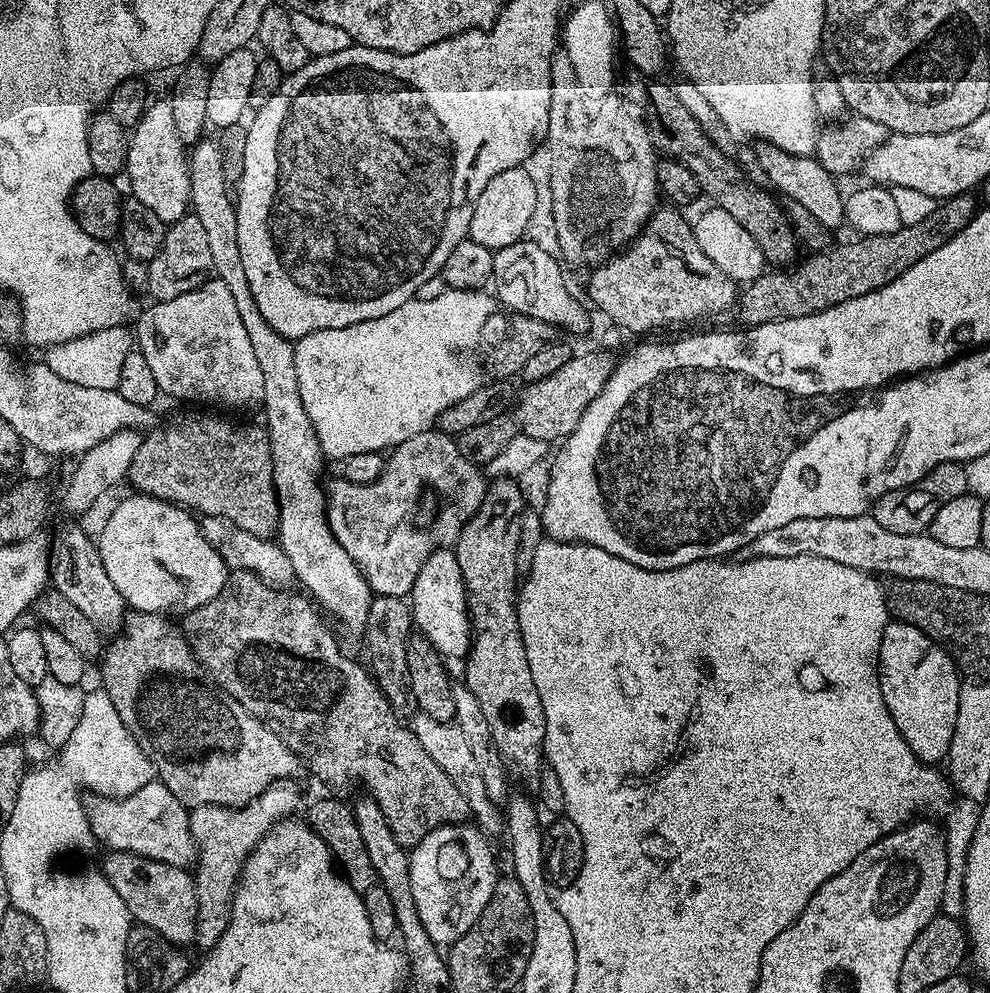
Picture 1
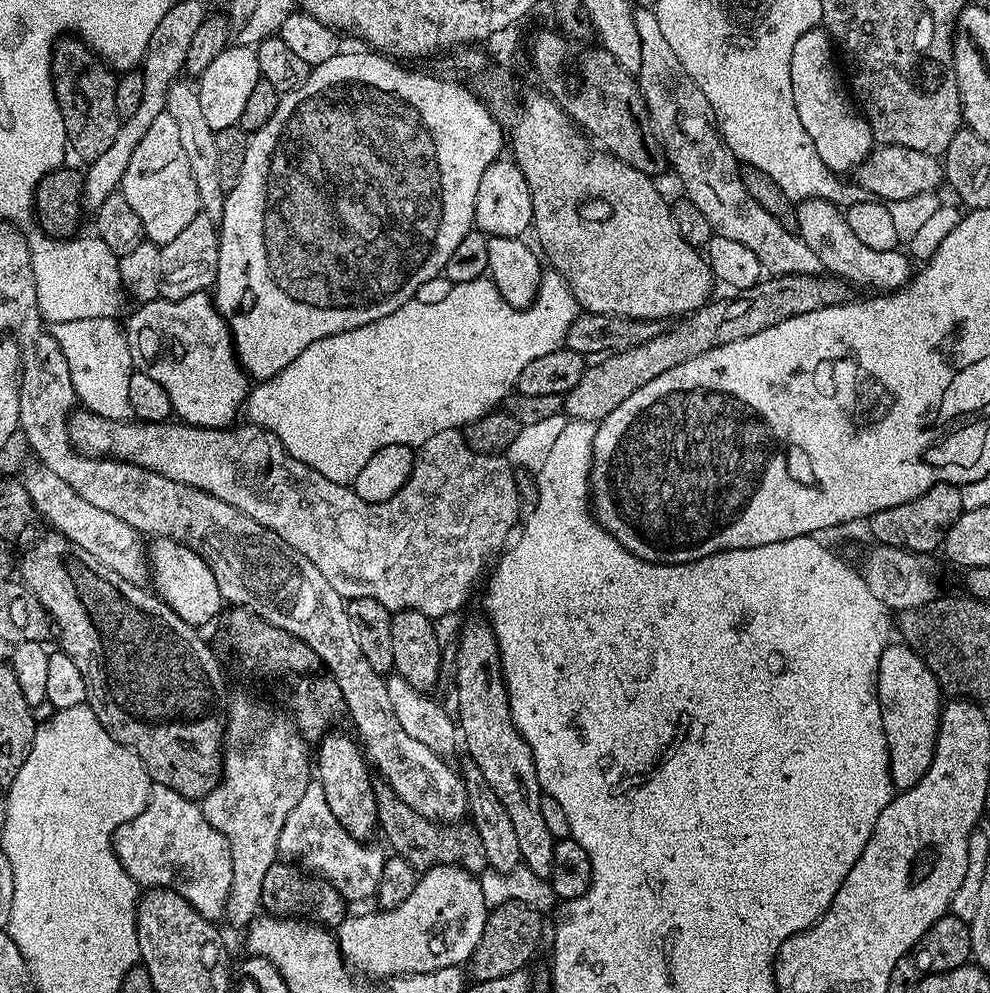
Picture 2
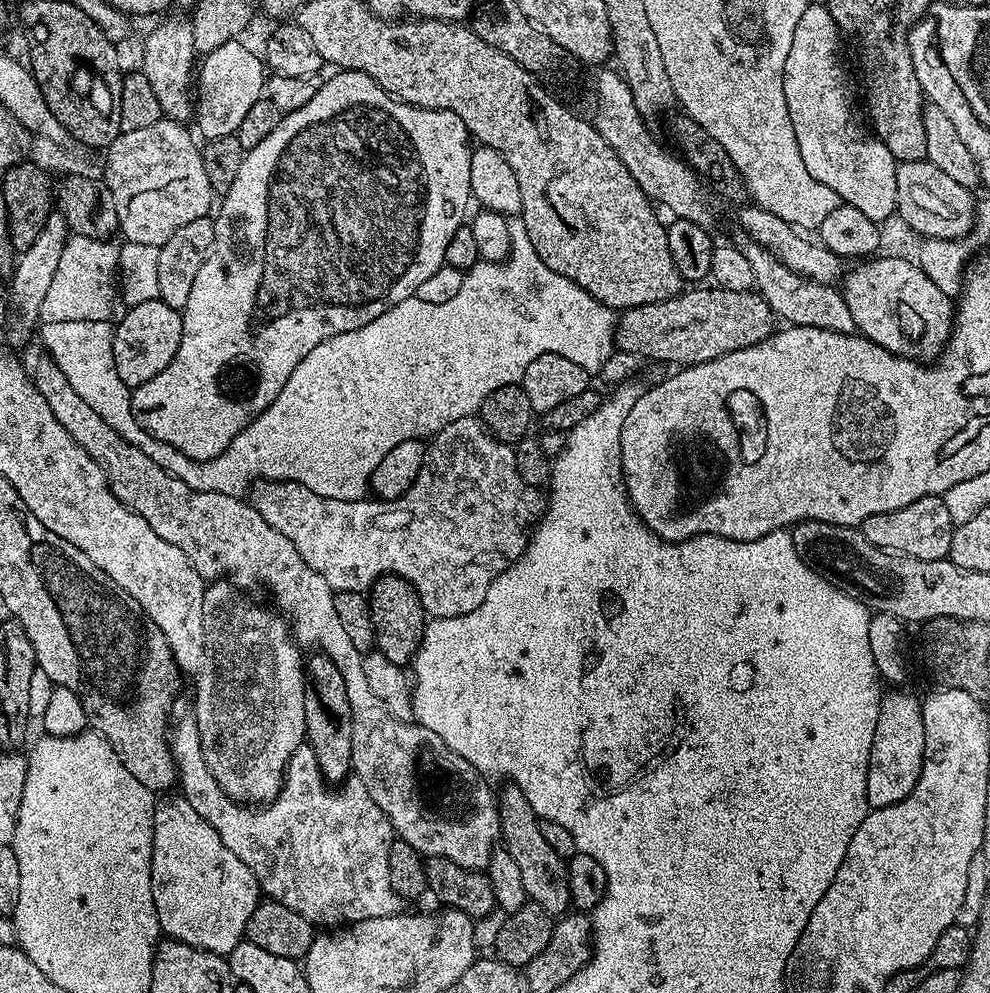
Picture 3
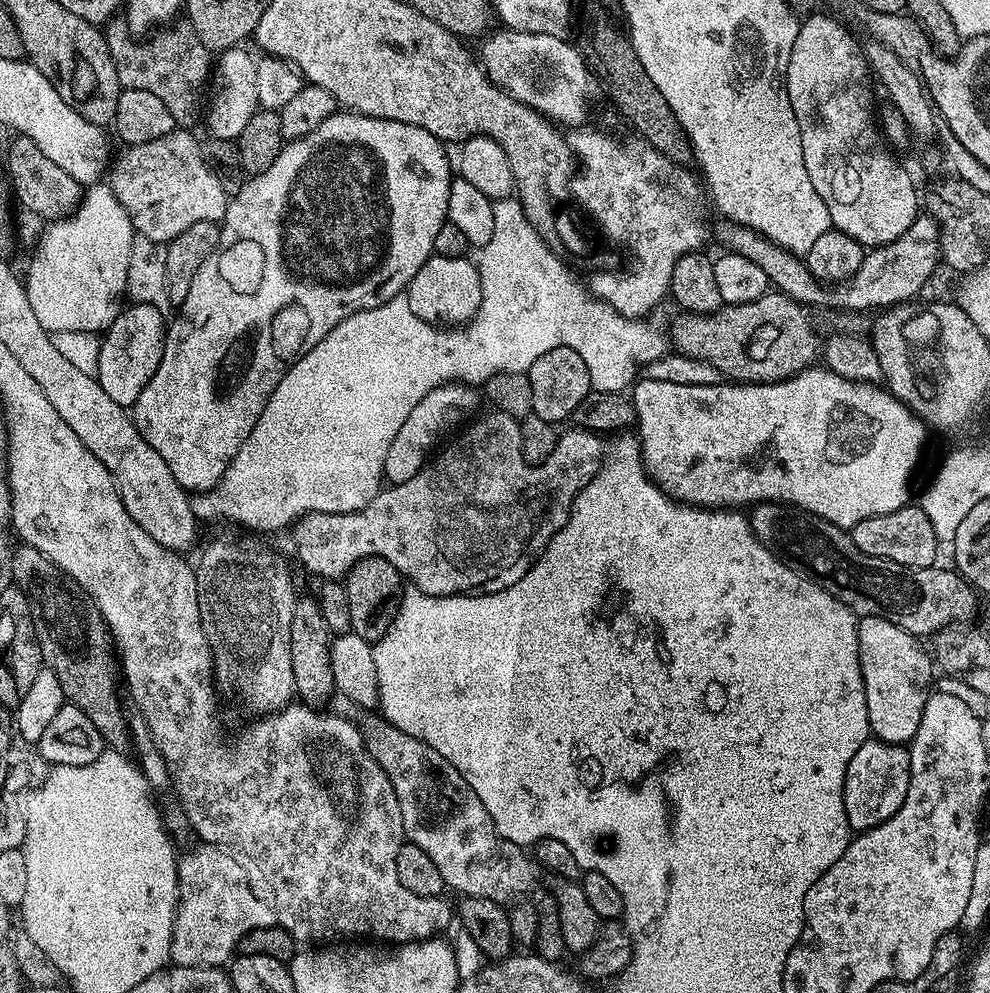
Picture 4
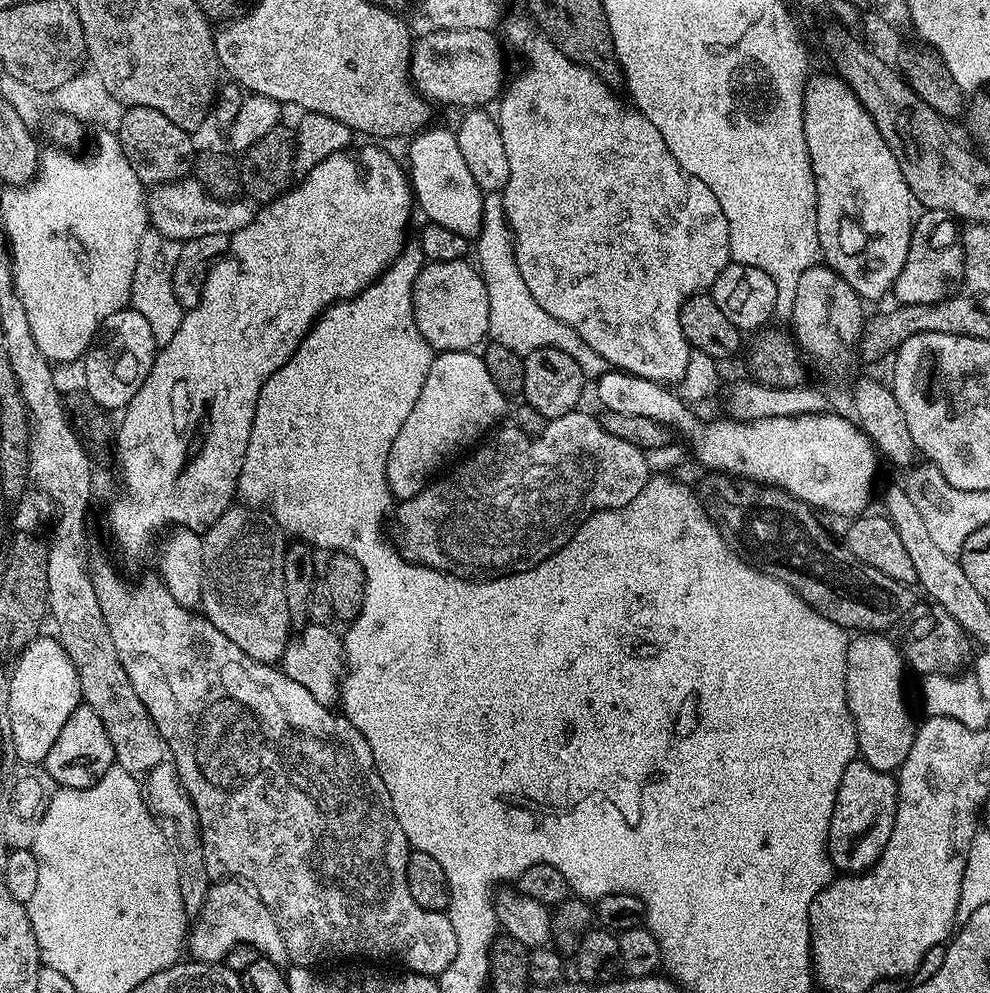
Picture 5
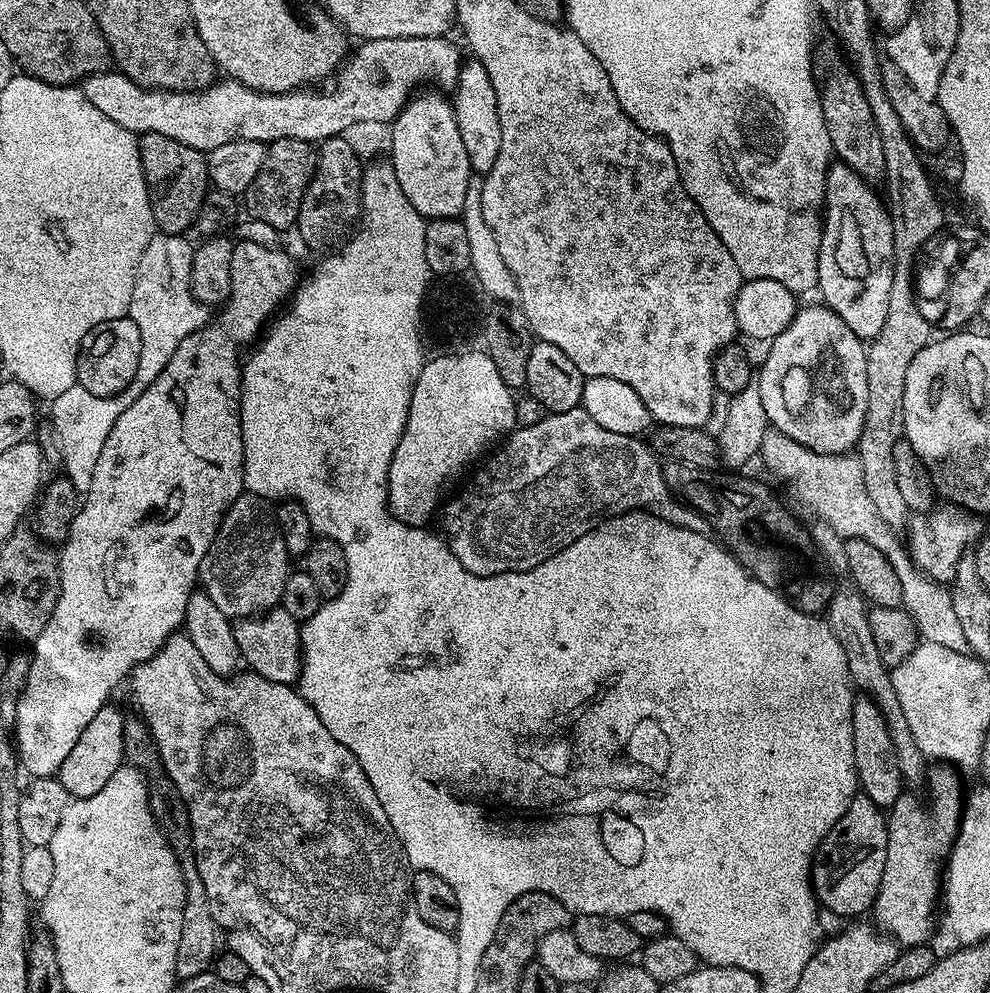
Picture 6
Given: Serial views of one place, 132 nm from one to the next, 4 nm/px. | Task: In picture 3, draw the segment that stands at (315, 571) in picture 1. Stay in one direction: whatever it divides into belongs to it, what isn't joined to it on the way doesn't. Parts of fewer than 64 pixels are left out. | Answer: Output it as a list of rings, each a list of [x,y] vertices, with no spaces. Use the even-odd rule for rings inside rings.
[[[191,19],[164,20],[144,40],[145,78],[154,86],[158,106],[162,106],[164,116],[170,120],[188,122],[194,116],[194,65],[198,53],[194,46]],[[193,63],[193,64],[192,64]]]

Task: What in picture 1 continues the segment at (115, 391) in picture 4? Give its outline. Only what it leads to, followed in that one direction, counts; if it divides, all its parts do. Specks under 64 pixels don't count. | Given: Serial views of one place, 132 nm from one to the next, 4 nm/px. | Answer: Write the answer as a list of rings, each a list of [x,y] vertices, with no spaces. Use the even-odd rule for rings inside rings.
[[[209,278],[200,285],[199,288],[190,290],[178,298],[161,300],[149,303],[149,308],[140,316],[140,325],[134,328],[134,336],[138,341],[138,352],[144,355],[144,364],[148,367],[148,372],[152,375],[151,383],[155,385],[161,393],[173,396],[176,400],[209,400],[212,404],[225,404],[228,408],[252,408],[263,405],[263,376],[261,367],[258,366],[258,359],[254,356],[254,349],[250,342],[250,335],[243,326],[243,320],[234,302],[234,297],[227,288],[224,281],[217,278]]]

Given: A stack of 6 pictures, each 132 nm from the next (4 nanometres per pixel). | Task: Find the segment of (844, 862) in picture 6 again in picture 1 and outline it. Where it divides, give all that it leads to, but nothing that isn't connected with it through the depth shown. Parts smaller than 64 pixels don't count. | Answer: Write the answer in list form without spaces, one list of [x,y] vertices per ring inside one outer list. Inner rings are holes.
[[[893,619],[886,626],[880,643],[880,685],[896,725],[925,763],[947,757],[951,740],[957,734],[961,673],[952,653],[916,624]],[[957,672],[957,673],[956,673]]]

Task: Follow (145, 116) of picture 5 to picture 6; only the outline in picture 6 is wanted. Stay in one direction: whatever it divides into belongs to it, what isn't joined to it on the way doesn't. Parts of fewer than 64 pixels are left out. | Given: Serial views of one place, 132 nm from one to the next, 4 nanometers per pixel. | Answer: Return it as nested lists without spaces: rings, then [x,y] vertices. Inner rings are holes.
[[[153,132],[143,133],[138,143],[155,227],[171,236],[180,236],[187,228],[193,227],[204,196],[210,191],[205,153],[194,150],[190,146],[182,146],[182,142],[174,142],[174,138],[166,138],[166,134]]]

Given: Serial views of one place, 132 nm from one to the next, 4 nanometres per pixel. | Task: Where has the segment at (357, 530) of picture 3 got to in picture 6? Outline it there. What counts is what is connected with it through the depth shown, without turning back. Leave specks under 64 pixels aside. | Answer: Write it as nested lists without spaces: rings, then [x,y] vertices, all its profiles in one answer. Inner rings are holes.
[[[583,406],[546,414],[538,426],[517,427],[476,470],[472,481],[443,505],[438,516],[444,543],[470,574],[497,576],[530,570],[582,538],[596,524],[623,512],[648,512],[679,528],[709,531],[708,521],[699,512],[673,496],[661,461],[643,439],[602,430]]]

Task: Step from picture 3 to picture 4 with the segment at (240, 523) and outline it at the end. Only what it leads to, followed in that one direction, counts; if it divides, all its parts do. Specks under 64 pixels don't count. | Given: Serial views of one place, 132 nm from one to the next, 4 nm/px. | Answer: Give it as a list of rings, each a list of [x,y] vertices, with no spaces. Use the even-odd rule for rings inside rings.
[[[375,719],[362,724],[364,745],[392,783],[402,810],[407,843],[418,846],[418,850],[426,850],[434,866],[438,866],[438,874],[442,874],[445,885],[456,892],[464,892],[460,894],[465,897],[493,900],[503,906],[527,897],[524,895],[536,884],[529,853],[527,856],[521,845],[496,835],[490,814],[486,814],[474,790],[468,788],[451,764],[427,744],[405,736],[387,720]]]

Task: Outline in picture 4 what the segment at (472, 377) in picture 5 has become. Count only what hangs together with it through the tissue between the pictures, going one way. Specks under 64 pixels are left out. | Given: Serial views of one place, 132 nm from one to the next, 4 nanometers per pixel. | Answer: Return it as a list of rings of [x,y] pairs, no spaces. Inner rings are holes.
[[[444,385],[426,394],[426,398],[422,398],[422,402],[418,402],[418,406],[410,410],[410,418],[402,422],[402,430],[394,434],[394,442],[390,442],[390,450],[386,454],[384,480],[389,485],[410,482],[410,478],[414,478],[414,474],[424,468],[434,449],[445,439],[443,436],[451,428],[459,429],[473,415],[471,412],[476,408],[476,392],[477,389],[472,386]]]

